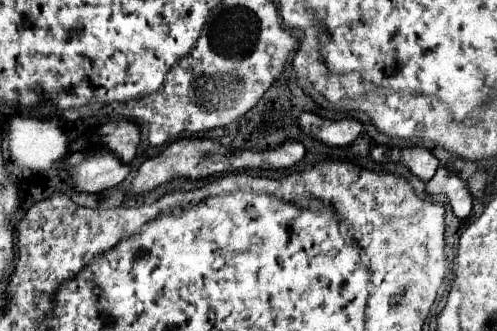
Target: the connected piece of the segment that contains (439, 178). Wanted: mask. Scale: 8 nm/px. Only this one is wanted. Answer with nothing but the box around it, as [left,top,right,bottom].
[426,166,472,220]

